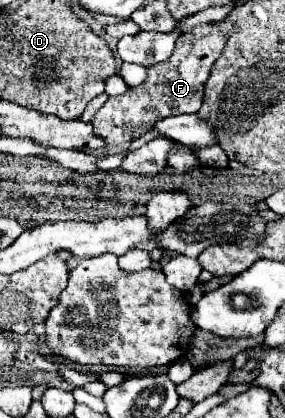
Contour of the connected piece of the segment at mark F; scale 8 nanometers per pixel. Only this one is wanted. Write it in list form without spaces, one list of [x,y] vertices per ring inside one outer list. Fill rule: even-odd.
[[[224,19],[214,25],[212,23],[198,25],[192,29],[192,33],[180,35],[176,39],[176,49],[172,57],[160,65],[152,65],[142,85],[130,87],[124,95],[110,97],[102,105],[102,109],[90,121],[94,127],[94,135],[102,137],[110,145],[122,145],[142,137],[146,131],[154,127],[156,121],[162,121],[168,115],[198,113],[198,107],[202,105],[202,91],[206,79],[210,77],[210,69],[216,63],[216,59],[222,55],[222,49],[226,47],[226,39],[232,35],[232,31],[234,31],[234,23]]]

